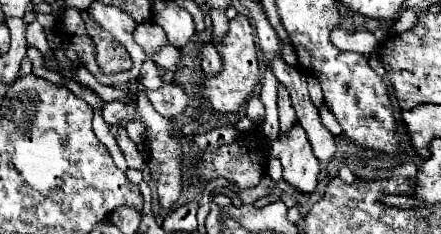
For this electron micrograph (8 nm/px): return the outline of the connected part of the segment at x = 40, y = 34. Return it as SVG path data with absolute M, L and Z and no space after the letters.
M33 21L33 23L25 23L25 37L27 37L27 45L31 45L31 47L35 47L35 49L39 49L39 53L43 55L43 57L49 57L49 59L55 59L53 57L53 51L49 49L49 45L47 45L47 39L45 39L45 29L37 23L37 21Z

